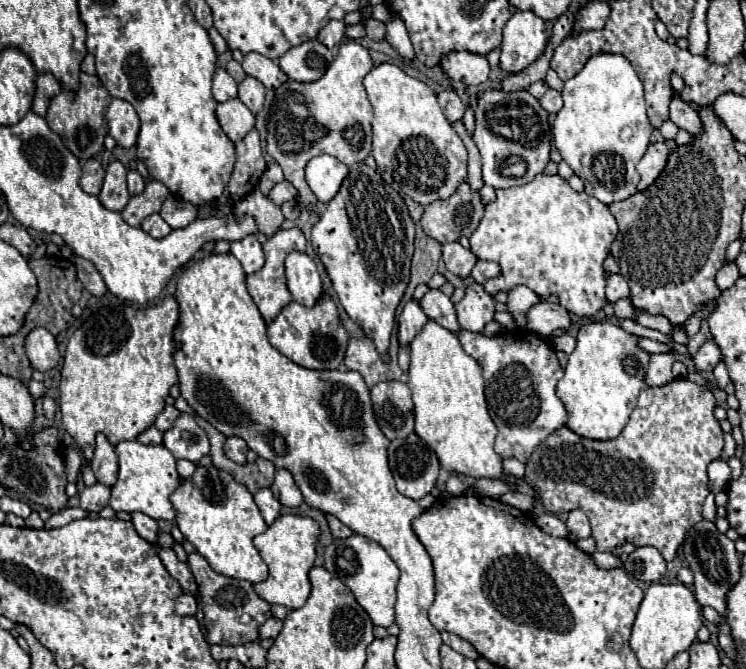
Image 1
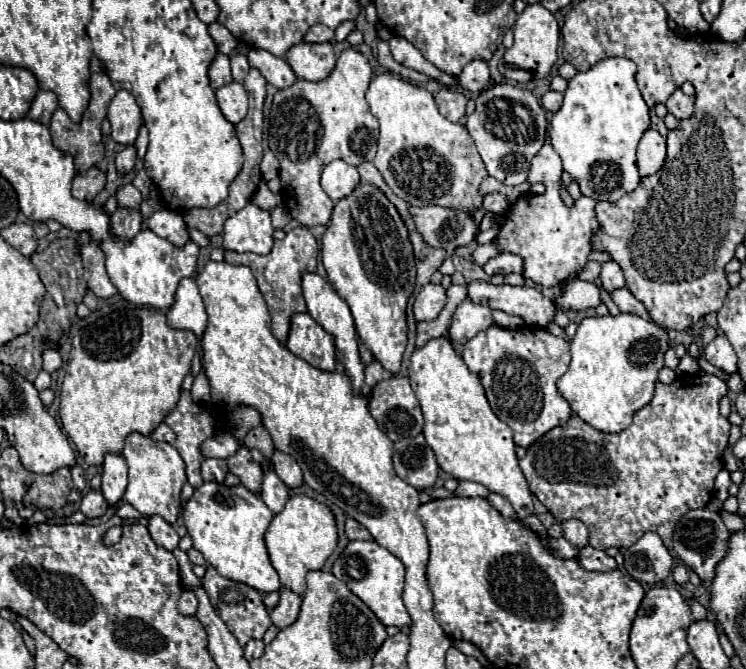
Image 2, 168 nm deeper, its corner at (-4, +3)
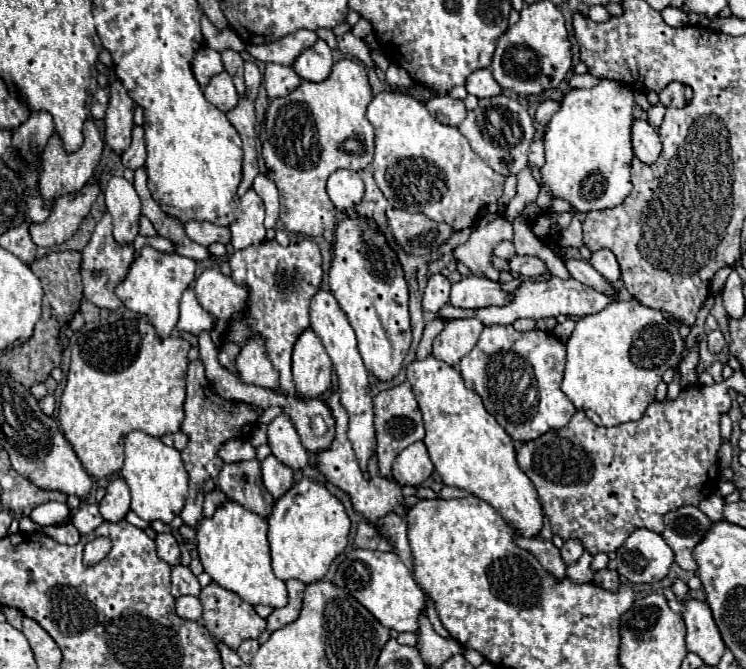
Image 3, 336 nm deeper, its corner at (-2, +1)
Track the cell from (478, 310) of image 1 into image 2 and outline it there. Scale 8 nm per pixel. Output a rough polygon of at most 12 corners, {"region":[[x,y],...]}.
{"region":[[464,300],[446,332],[464,344],[492,324],[490,308]]}

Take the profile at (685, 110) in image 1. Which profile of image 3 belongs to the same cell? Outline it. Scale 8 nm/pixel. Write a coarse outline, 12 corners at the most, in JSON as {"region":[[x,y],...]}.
{"region":[[668,84],[660,92],[666,108],[686,106],[684,84]]}

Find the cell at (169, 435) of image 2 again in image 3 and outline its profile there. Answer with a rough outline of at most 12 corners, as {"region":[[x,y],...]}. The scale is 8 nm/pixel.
{"region":[[180,430],[164,434],[162,440],[166,446],[182,450],[188,442],[186,434]]}

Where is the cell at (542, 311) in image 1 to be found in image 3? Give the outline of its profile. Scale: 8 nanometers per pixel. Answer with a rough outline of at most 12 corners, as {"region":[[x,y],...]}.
{"region":[[486,276],[452,284],[450,304],[476,310],[506,306],[510,294]]}

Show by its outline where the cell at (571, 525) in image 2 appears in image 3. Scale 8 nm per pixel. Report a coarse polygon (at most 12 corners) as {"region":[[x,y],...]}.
{"region":[[570,538],[560,548],[562,560],[574,564],[582,556],[584,546],[578,538]]}

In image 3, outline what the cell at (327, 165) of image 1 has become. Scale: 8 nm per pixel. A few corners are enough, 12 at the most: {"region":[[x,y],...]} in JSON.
{"region":[[354,170],[328,178],[328,196],[336,210],[352,210],[364,196]]}

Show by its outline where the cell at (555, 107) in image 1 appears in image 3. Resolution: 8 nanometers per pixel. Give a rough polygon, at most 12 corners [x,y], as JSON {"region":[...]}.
{"region":[[544,100],[536,110],[536,120],[548,124],[558,112],[556,100]]}

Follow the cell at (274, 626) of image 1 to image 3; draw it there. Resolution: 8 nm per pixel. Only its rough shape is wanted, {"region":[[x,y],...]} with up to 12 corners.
{"region":[[288,580],[288,604],[266,618],[270,632],[294,622],[306,584]]}

